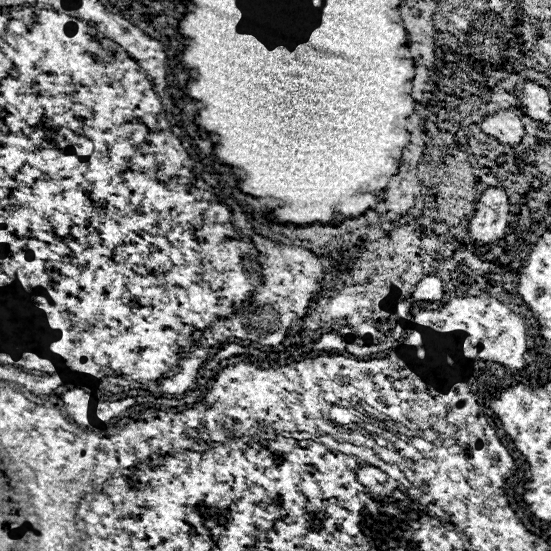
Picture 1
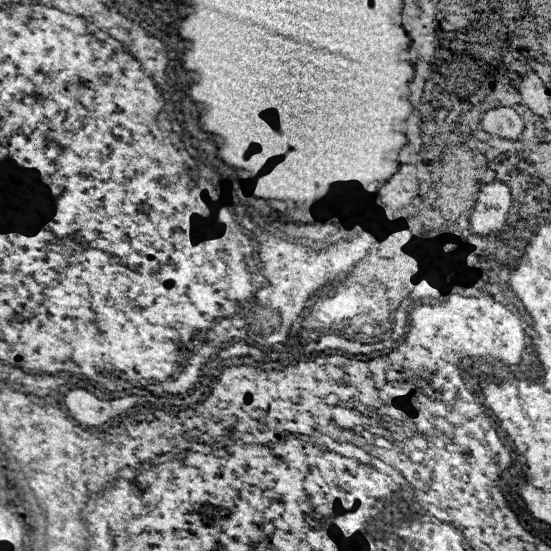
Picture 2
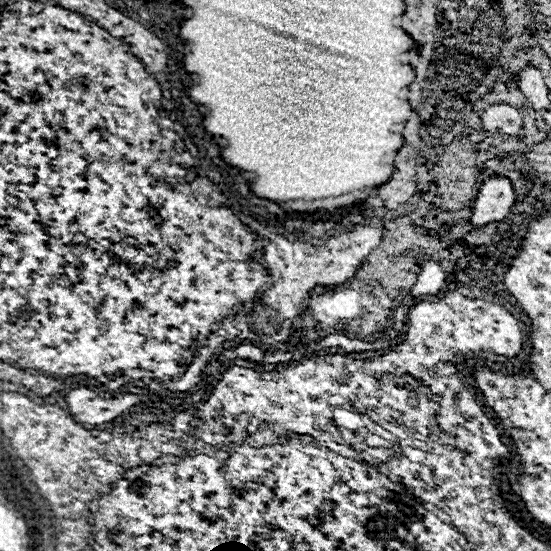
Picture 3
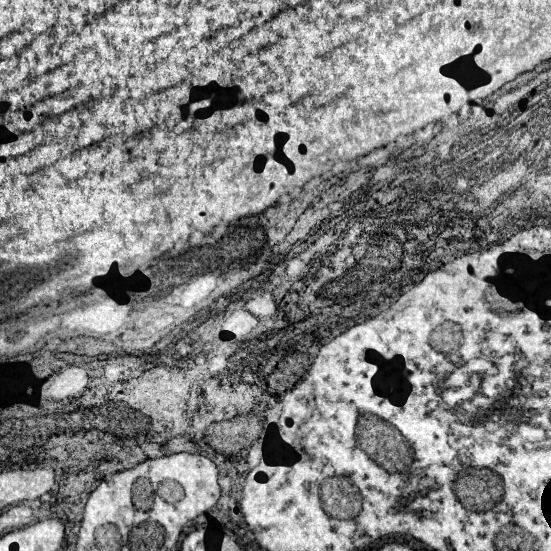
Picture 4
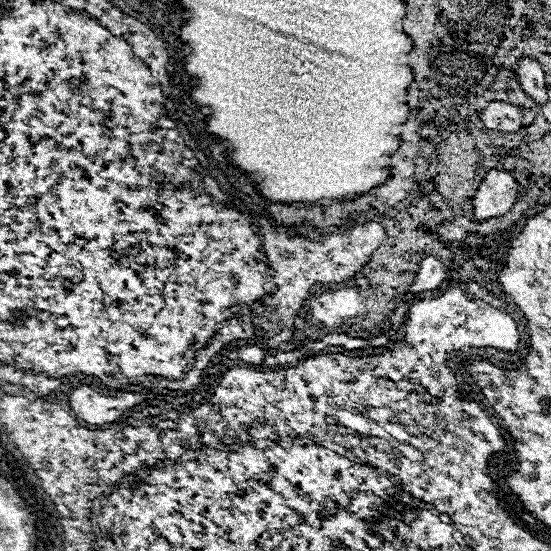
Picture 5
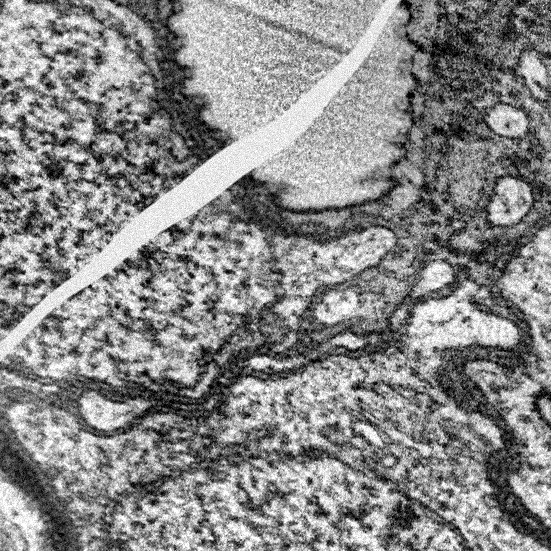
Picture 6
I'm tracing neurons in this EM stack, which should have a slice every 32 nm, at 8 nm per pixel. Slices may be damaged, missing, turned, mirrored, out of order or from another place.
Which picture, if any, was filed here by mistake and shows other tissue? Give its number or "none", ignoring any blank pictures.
4

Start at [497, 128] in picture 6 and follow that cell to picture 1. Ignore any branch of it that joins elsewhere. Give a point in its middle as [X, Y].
[504, 126]

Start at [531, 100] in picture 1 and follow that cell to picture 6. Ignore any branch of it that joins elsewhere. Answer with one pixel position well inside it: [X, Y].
[530, 67]

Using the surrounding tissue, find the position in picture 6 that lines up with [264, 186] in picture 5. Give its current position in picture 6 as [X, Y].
[274, 196]

